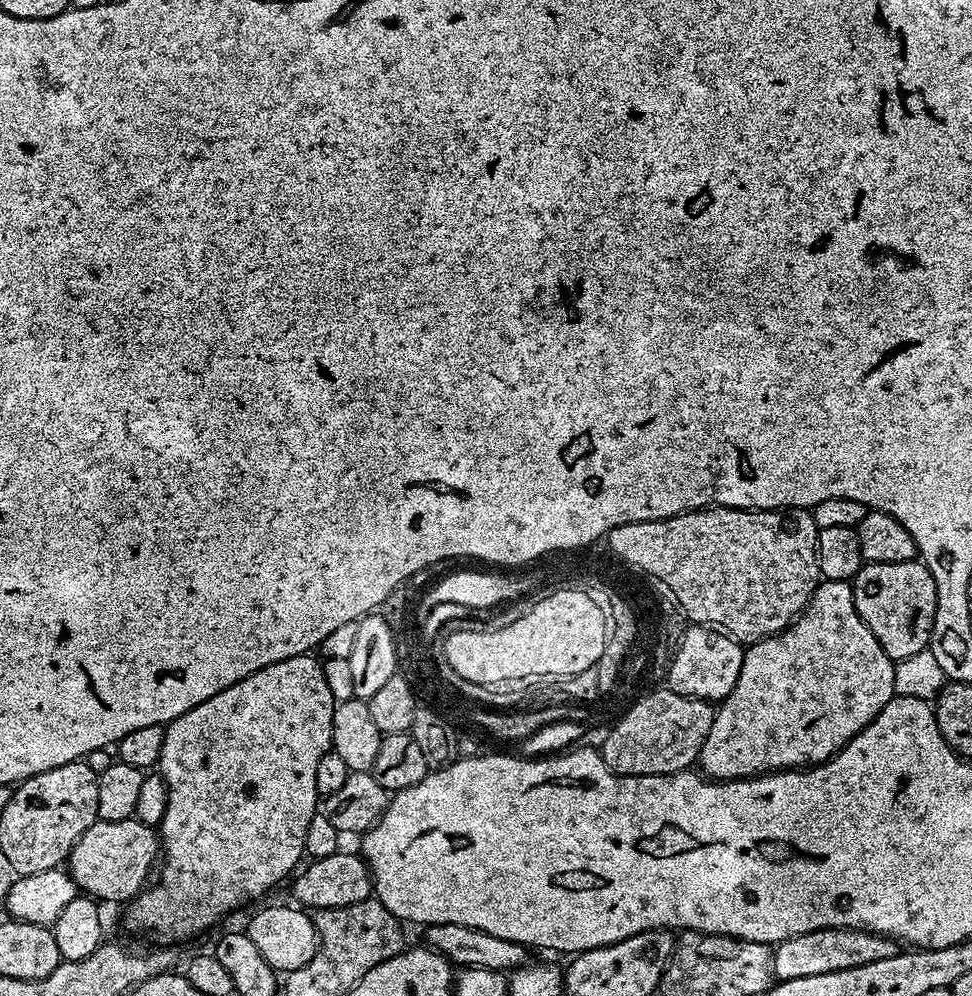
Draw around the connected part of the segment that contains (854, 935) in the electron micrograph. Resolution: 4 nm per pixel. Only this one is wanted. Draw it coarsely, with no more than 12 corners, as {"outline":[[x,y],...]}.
{"outline":[[823,928],[771,949],[776,980],[890,958],[897,941]]}

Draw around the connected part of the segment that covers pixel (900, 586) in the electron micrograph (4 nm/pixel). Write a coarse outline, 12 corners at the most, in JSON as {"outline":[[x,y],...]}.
{"outline":[[919,559],[866,562],[854,606],[899,662],[928,648],[934,578]]}

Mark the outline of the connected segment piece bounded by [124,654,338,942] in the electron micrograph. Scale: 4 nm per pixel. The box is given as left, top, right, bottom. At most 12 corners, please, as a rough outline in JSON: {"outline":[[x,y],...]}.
{"outline":[[274,662],[166,725],[160,881],[188,940],[297,871],[337,703]]}

